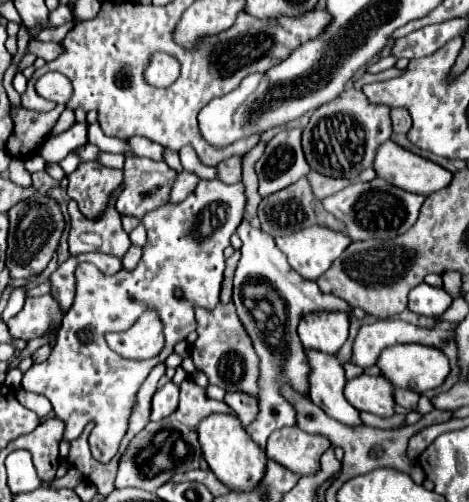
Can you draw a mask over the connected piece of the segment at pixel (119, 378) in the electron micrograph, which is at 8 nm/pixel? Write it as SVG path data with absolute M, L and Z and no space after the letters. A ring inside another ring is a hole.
M200 180L198 186L196 186L196 190L194 190L194 194L190 194L190 196L188 196L186 200L182 200L180 204L168 204L168 206L164 206L164 208L158 208L156 212L148 212L146 218L142 218L142 224L146 224L148 242L146 242L146 246L144 246L142 260L138 262L138 266L136 266L132 272L120 270L120 272L114 274L114 276L106 276L106 274L102 274L100 270L96 270L96 266L92 266L92 264L80 264L80 266L78 266L78 270L76 270L76 296L74 296L74 304L72 304L72 308L66 312L66 316L64 316L64 320L62 320L62 328L58 330L56 346L54 346L54 350L52 350L52 354L50 354L50 358L48 358L46 362L34 364L34 366L24 374L24 378L22 378L22 388L28 390L28 392L42 394L42 396L46 396L46 398L52 402L54 414L56 414L60 420L66 422L66 430L64 430L64 438L66 438L66 440L78 438L80 432L84 430L84 426L86 426L88 422L94 422L94 430L92 430L92 434L90 434L90 450L92 450L92 456L94 456L98 462L104 462L104 464L106 464L106 462L110 462L110 460L114 458L114 454L118 452L120 440L124 438L124 434L126 434L126 430L128 430L128 420L130 420L132 408L136 406L136 394L138 394L140 386L144 384L146 376L150 374L150 370L152 370L158 362L164 362L164 360L172 354L176 342L186 340L186 336L188 336L192 330L196 330L196 320L194 320L194 310L196 310L196 306L204 306L204 308L212 310L212 308L218 304L218 294L220 294L220 284L222 284L222 272L224 272L224 248L230 246L230 236L236 232L236 226L238 226L238 224L242 222L242 218L244 218L244 206L246 206L246 196L244 196L244 184L242 184L242 182L228 186L228 184L220 182L220 180ZM146 310L154 310L154 312L160 316L162 332L164 332L164 340L166 340L164 350L162 350L158 356L150 358L150 360L128 360L128 358L122 358L120 354L116 354L116 352L106 344L104 334L128 330Z

